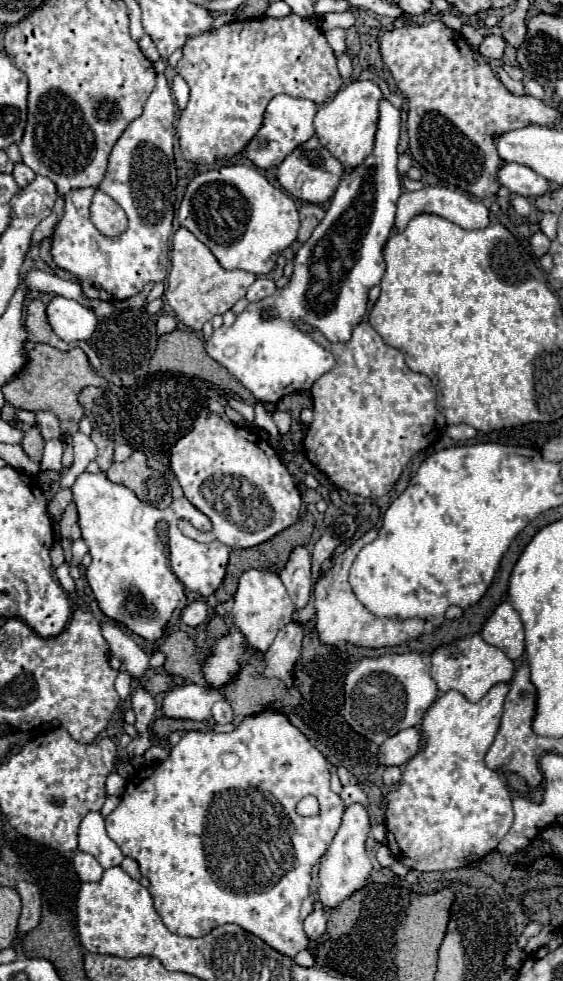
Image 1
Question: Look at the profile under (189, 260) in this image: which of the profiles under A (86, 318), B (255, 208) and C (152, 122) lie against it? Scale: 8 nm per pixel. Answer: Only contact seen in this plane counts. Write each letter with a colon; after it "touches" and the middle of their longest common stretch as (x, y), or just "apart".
A: apart
B: touches (213, 254)
C: touches (169, 255)

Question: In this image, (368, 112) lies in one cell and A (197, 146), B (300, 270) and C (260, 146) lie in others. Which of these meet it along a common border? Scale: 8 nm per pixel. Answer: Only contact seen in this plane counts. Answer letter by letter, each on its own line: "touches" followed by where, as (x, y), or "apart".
A: touches (335, 94)
B: touches (374, 136)
C: touches (313, 119)

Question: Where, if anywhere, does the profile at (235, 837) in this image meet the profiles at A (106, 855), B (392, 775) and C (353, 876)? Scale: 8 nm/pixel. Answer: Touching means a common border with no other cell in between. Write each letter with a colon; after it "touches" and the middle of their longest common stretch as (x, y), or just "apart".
A: touches (111, 838)
B: apart
C: touches (333, 837)

